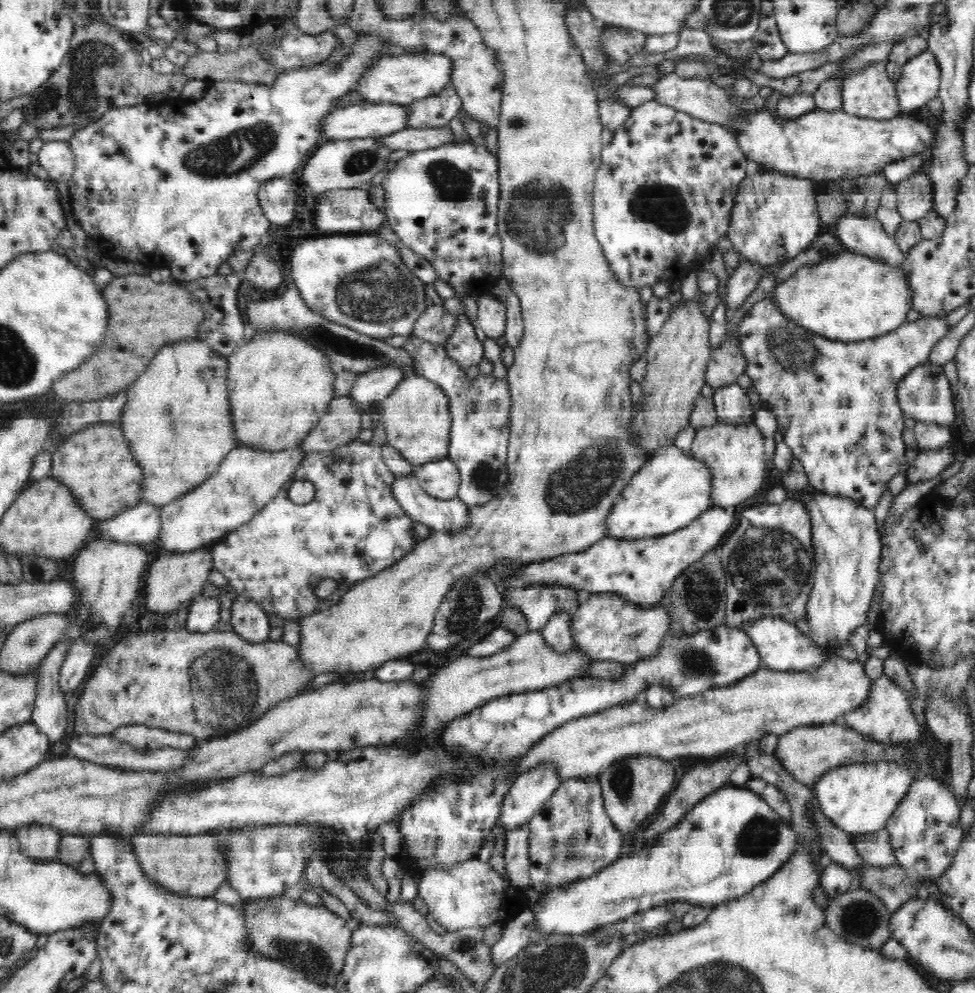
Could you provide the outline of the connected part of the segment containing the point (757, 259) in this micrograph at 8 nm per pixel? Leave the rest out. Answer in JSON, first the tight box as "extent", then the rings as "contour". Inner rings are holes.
{"extent":[727,169,820,267],"contour":[[[756,169],[740,182],[736,202],[733,204],[727,238],[752,263],[770,267],[780,258],[794,258],[820,232],[817,193],[812,179],[784,175],[776,171],[758,172]]]}

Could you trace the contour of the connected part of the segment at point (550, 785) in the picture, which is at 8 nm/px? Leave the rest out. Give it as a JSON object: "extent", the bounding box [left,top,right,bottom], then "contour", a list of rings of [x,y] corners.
{"extent":[498,765,560,832],"contour":[[[536,765],[534,769],[528,769],[514,778],[514,784],[502,802],[498,822],[503,824],[506,832],[528,824],[560,783],[560,776],[557,776],[552,765]]]}

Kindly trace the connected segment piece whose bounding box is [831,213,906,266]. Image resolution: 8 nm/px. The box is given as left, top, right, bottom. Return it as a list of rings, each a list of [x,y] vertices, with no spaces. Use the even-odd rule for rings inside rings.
[[[846,213],[831,231],[845,250],[888,263],[890,266],[901,266],[905,260],[906,256],[895,238],[888,236],[888,232],[872,214],[860,216]]]

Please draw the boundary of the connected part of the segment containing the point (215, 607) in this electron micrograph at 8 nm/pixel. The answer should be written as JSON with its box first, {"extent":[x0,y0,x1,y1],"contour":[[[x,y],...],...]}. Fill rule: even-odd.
{"extent":[185,597,221,633],"contour":[[[196,597],[189,606],[185,629],[190,632],[207,633],[221,620],[219,597]]]}

